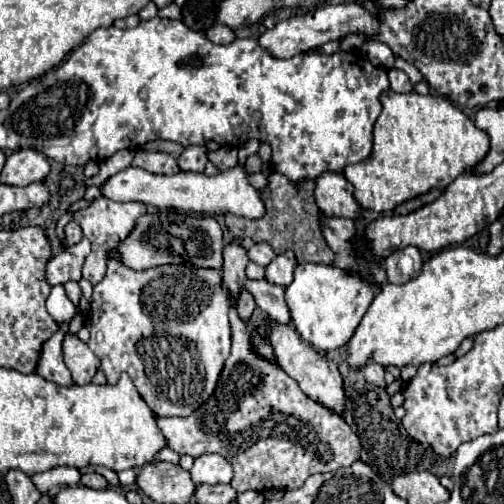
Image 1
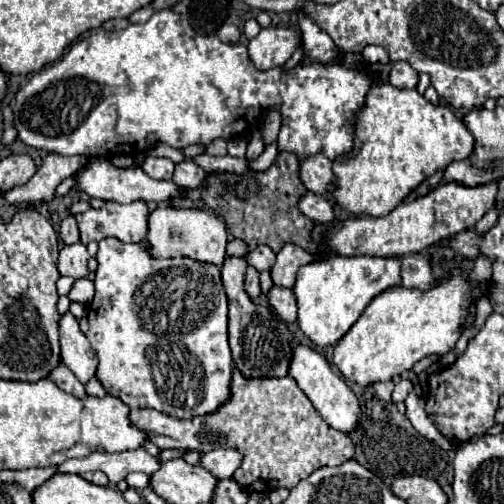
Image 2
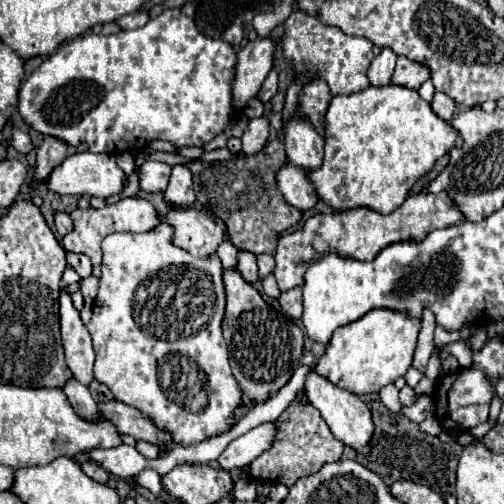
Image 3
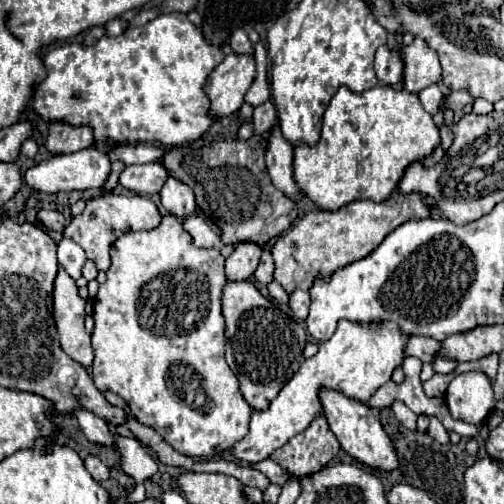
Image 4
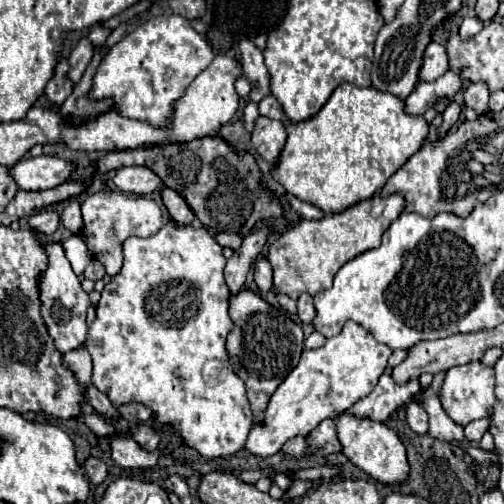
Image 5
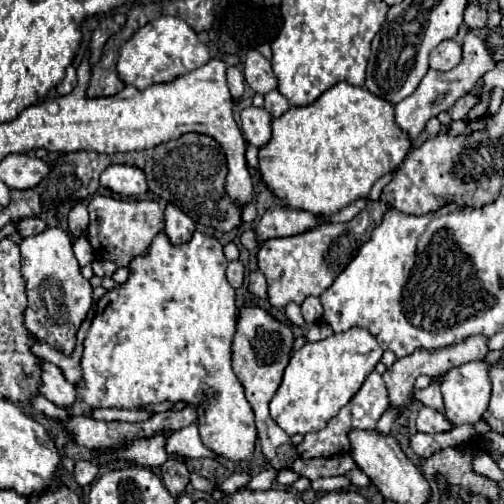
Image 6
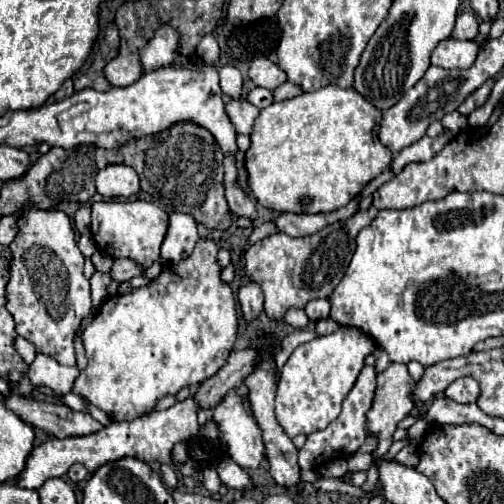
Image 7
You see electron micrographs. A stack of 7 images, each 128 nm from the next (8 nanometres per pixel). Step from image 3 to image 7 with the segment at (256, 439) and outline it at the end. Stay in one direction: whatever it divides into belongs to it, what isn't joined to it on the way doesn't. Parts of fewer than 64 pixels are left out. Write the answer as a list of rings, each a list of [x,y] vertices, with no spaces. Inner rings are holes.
[[[340,326],[328,336],[314,338],[300,344],[286,360],[276,390],[276,420],[284,432],[294,438],[296,434],[310,434],[324,430],[338,418],[346,394],[352,390],[364,358],[374,352],[374,344],[364,338],[356,328]]]

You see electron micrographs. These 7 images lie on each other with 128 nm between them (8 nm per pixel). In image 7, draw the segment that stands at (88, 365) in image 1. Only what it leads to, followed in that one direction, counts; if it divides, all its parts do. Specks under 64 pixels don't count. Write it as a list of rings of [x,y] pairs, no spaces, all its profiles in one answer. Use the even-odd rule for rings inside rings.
[[[28,204],[18,212],[18,234],[16,240],[8,246],[10,250],[10,266],[8,266],[8,288],[6,288],[6,308],[16,320],[16,332],[24,336],[28,342],[36,346],[38,354],[48,354],[64,366],[74,366],[74,332],[80,320],[90,312],[90,282],[84,276],[84,256],[80,248],[76,248],[76,238],[72,230],[72,222],[66,212],[60,210],[44,210]]]

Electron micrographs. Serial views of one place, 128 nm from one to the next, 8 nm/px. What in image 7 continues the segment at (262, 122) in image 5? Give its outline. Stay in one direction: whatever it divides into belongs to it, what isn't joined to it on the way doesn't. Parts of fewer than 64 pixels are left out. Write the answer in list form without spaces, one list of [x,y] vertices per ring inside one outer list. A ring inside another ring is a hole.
[[[228,98],[224,102],[224,108],[226,108],[226,114],[228,114],[228,118],[234,124],[238,134],[250,134],[252,132],[252,124],[254,124],[254,120],[256,120],[256,116],[260,112],[256,106],[252,106],[246,100]]]

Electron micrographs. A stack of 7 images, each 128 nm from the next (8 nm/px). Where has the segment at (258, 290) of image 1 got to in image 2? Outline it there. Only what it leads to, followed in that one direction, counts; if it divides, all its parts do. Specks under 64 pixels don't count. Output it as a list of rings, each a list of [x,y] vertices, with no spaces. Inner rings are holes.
[[[274,286],[270,292],[268,292],[268,300],[270,304],[276,308],[276,314],[286,320],[286,322],[296,322],[296,296],[292,290],[288,288],[278,288]]]

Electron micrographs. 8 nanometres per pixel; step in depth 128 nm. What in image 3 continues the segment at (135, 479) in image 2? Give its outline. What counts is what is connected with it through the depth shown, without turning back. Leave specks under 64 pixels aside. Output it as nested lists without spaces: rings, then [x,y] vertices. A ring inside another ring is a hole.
[[[142,470],[138,474],[138,484],[144,486],[144,488],[148,488],[152,494],[160,494],[160,490],[162,490],[160,476],[154,470]]]

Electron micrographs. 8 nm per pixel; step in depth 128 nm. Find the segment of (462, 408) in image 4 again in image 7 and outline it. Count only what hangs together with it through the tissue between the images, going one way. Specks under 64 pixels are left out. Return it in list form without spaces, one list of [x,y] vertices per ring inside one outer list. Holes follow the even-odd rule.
[[[464,376],[454,380],[444,394],[456,402],[476,402],[476,398],[480,396],[480,386],[472,376]]]

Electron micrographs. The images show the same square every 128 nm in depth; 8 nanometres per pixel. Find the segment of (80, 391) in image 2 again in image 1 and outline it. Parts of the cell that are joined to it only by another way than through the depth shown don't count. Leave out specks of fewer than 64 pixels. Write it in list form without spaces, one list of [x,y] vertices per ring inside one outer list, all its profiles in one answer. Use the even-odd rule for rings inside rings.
[[[68,324],[60,326],[60,330],[44,344],[40,360],[38,360],[38,370],[36,374],[40,374],[42,378],[60,384],[60,386],[72,386],[72,376],[62,360],[62,338],[68,330]]]

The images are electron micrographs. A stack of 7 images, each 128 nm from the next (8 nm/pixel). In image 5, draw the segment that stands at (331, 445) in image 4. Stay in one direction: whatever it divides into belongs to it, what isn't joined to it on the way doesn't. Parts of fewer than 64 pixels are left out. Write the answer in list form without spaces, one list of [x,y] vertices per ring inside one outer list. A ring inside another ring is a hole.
[[[304,436],[290,438],[290,440],[282,446],[282,452],[284,452],[284,454],[288,454],[288,456],[296,456],[296,458],[310,454],[310,452],[306,450],[306,438],[304,438]]]

